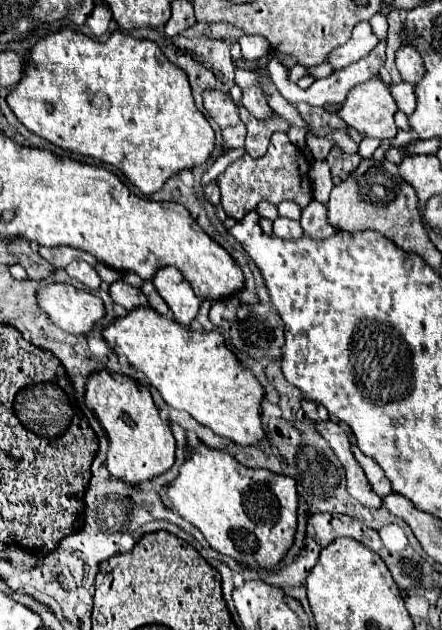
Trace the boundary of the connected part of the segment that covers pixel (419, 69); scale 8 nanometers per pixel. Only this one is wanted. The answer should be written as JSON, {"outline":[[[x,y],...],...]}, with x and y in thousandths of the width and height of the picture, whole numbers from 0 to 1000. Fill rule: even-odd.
{"outline":[[[910,73],[896,83],[896,105],[900,105],[914,130],[946,133],[959,121],[959,95],[955,95],[950,83],[932,73]]]}

